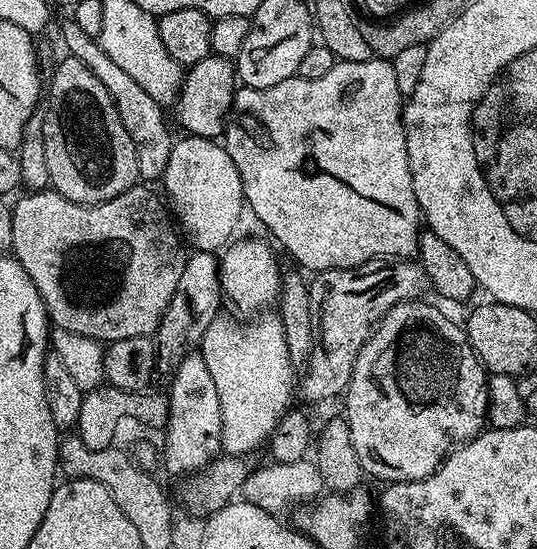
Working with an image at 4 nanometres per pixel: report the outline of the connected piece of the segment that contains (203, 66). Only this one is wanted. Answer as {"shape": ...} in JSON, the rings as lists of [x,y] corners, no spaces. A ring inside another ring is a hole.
{"shape":[[[214,53],[206,55],[201,61],[186,68],[183,84],[179,86],[179,97],[173,107],[175,119],[184,127],[183,131],[188,136],[218,140],[227,126],[236,90],[237,72],[234,62]]]}

